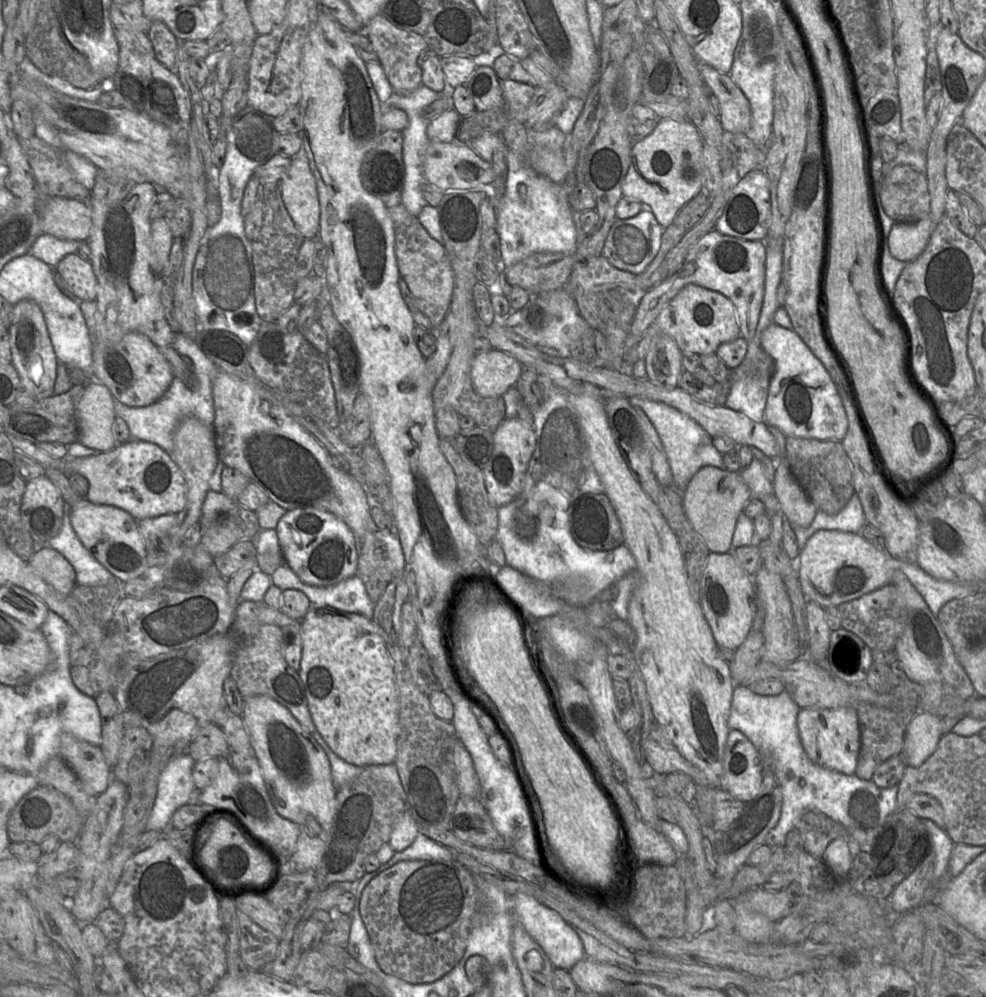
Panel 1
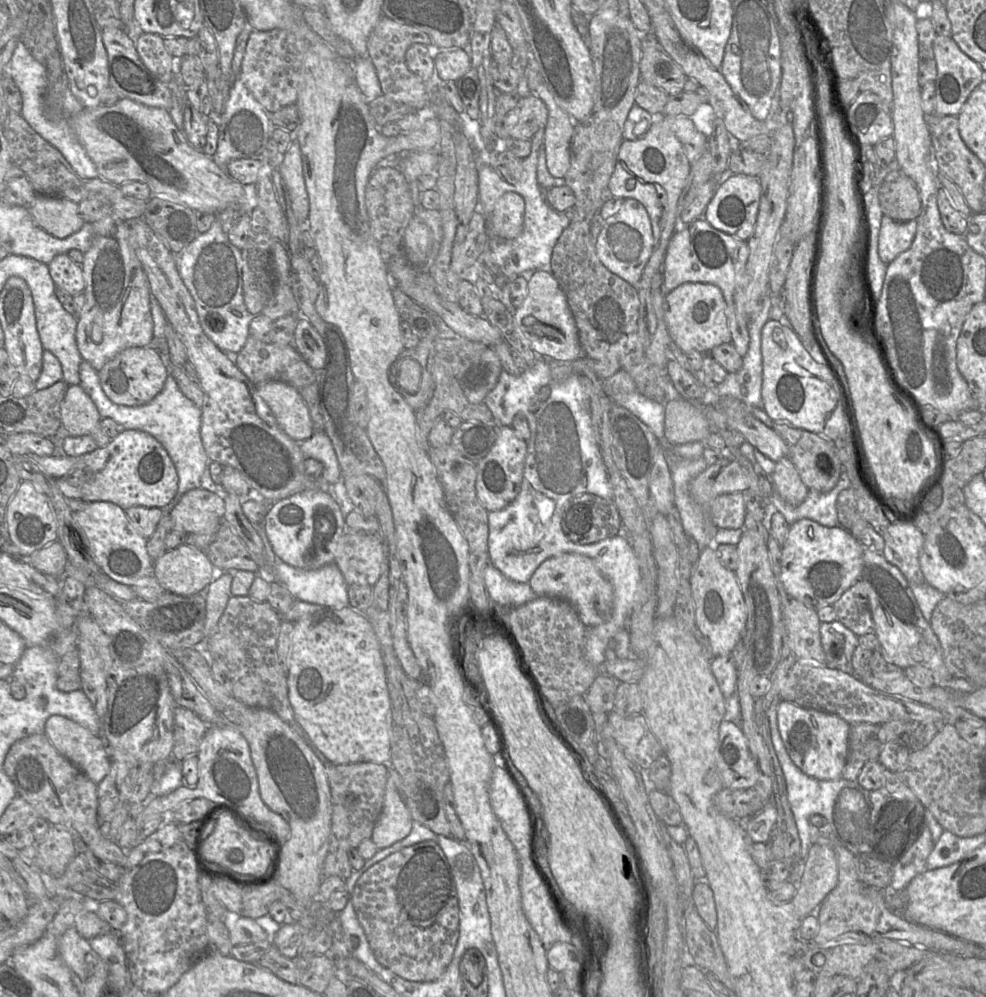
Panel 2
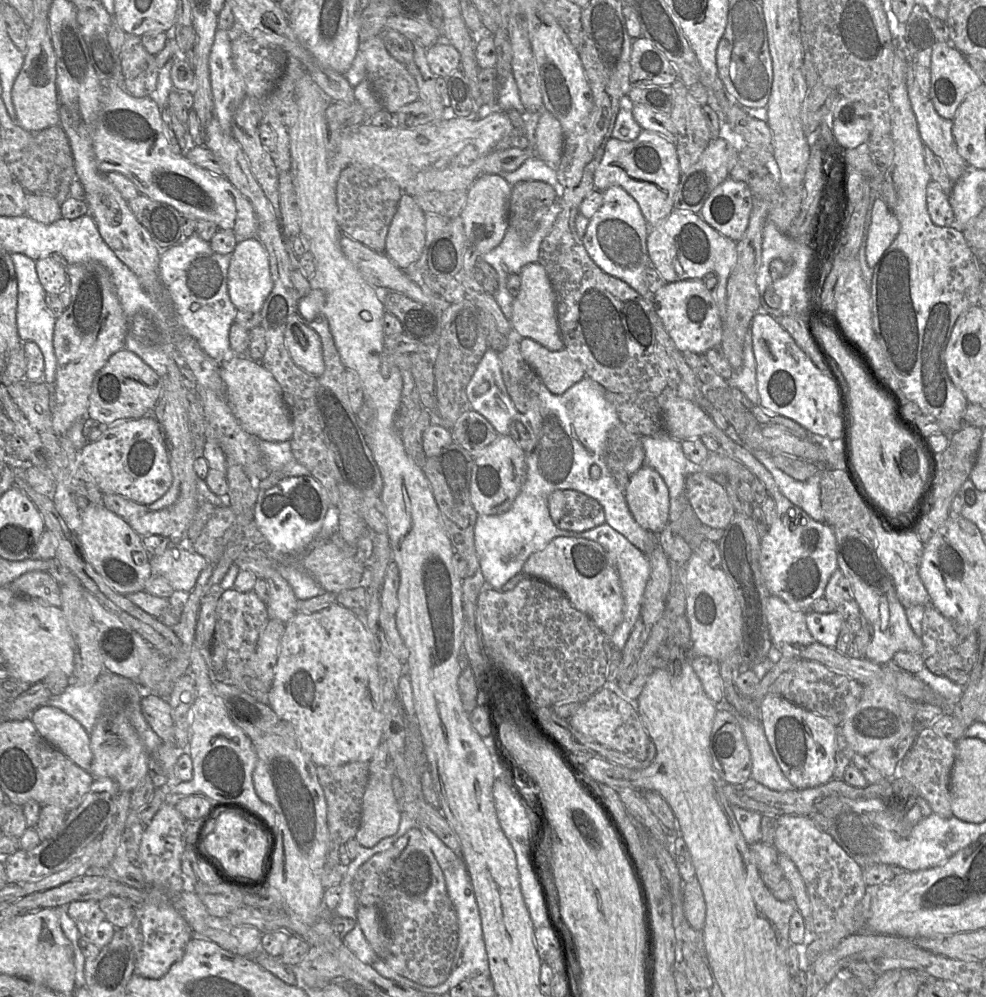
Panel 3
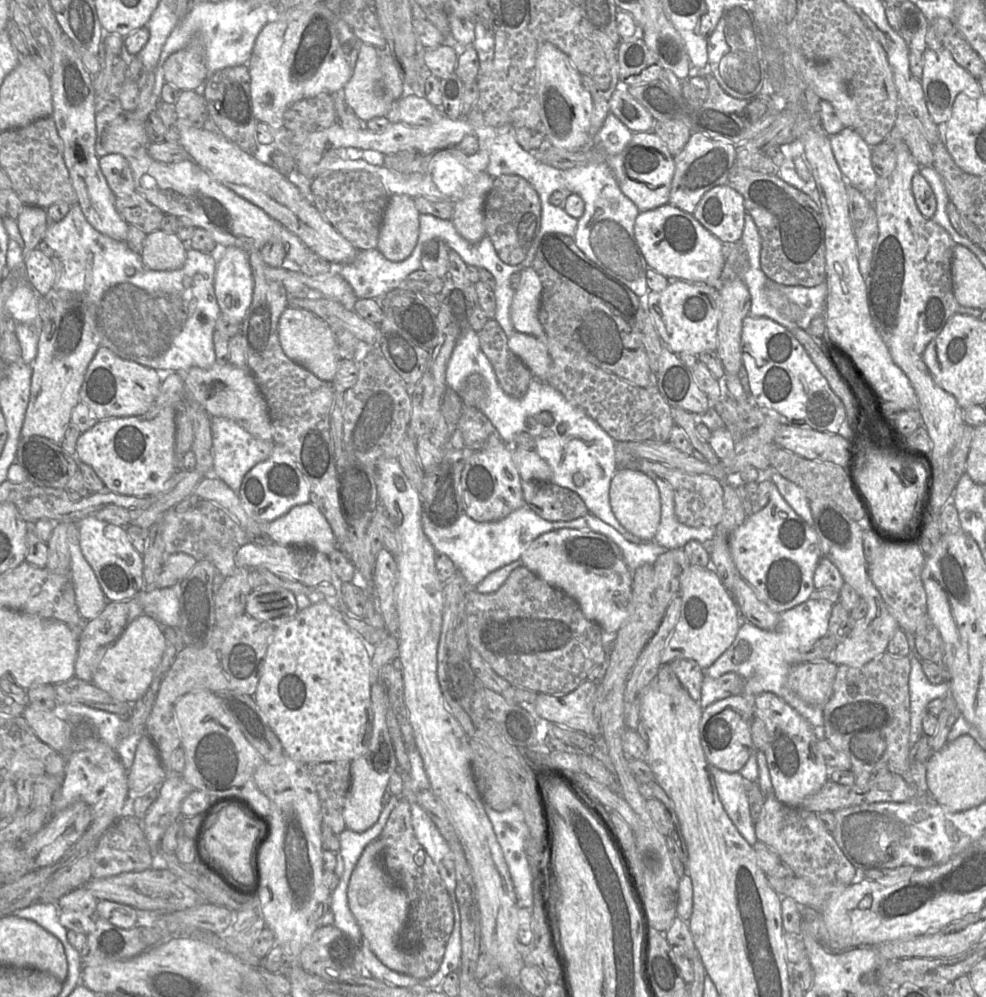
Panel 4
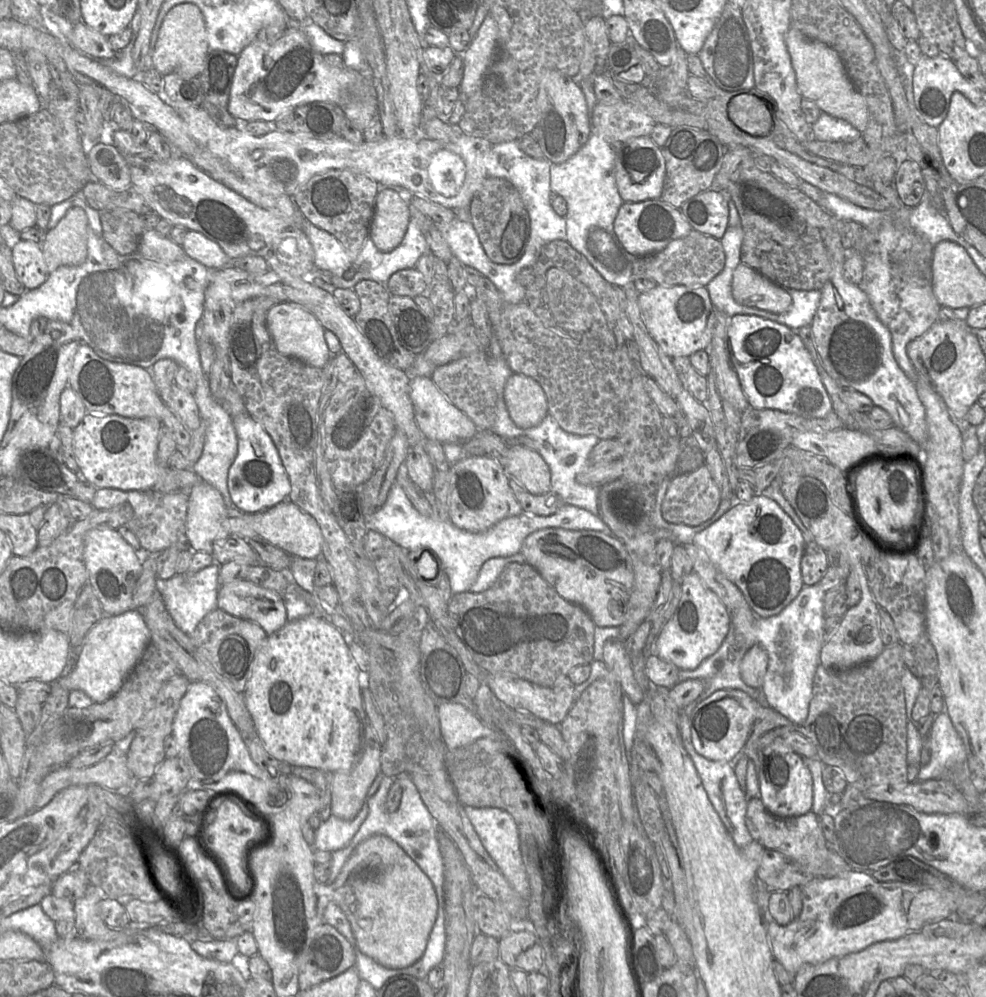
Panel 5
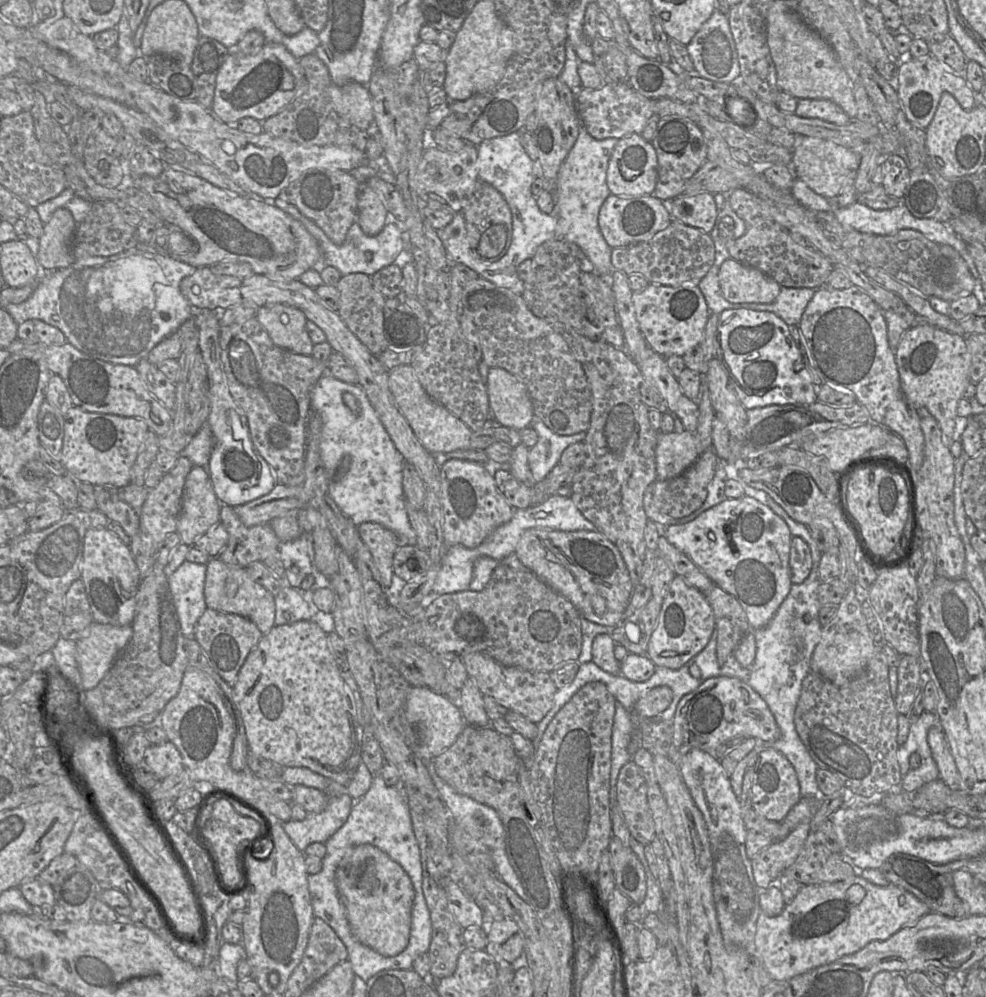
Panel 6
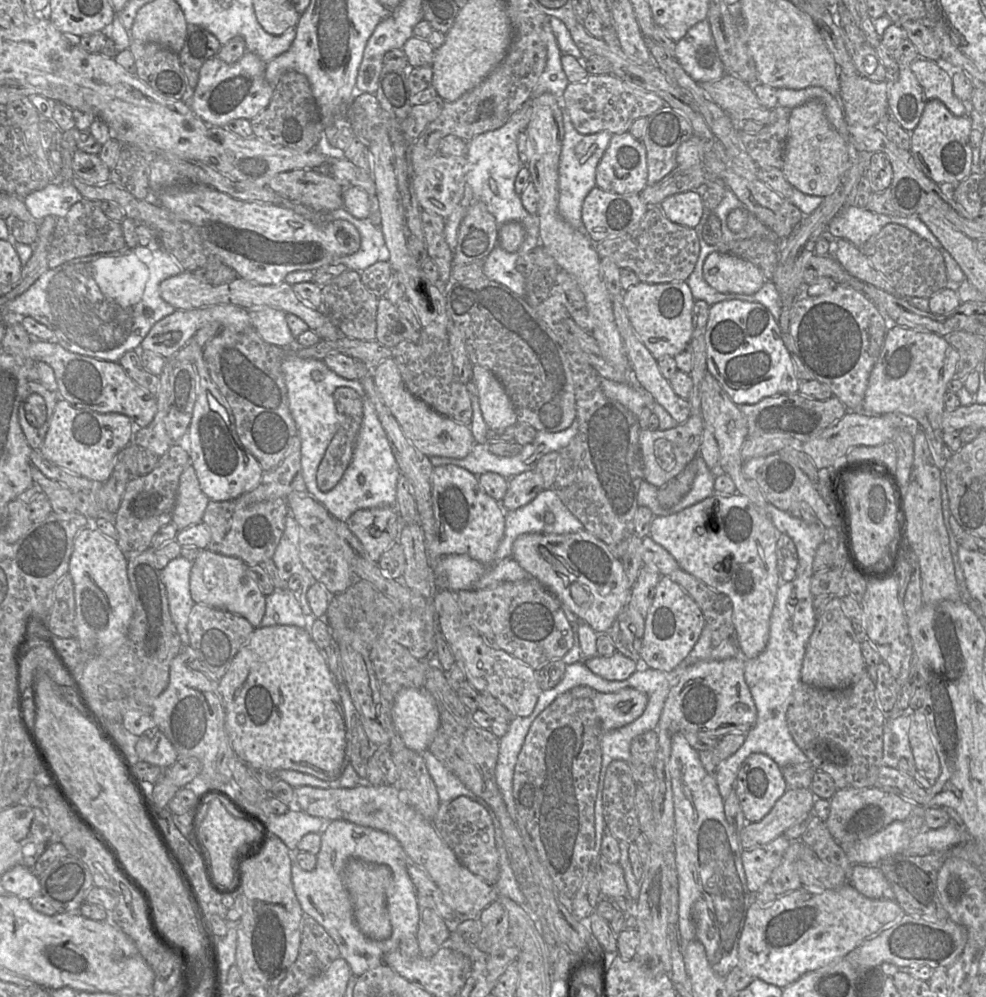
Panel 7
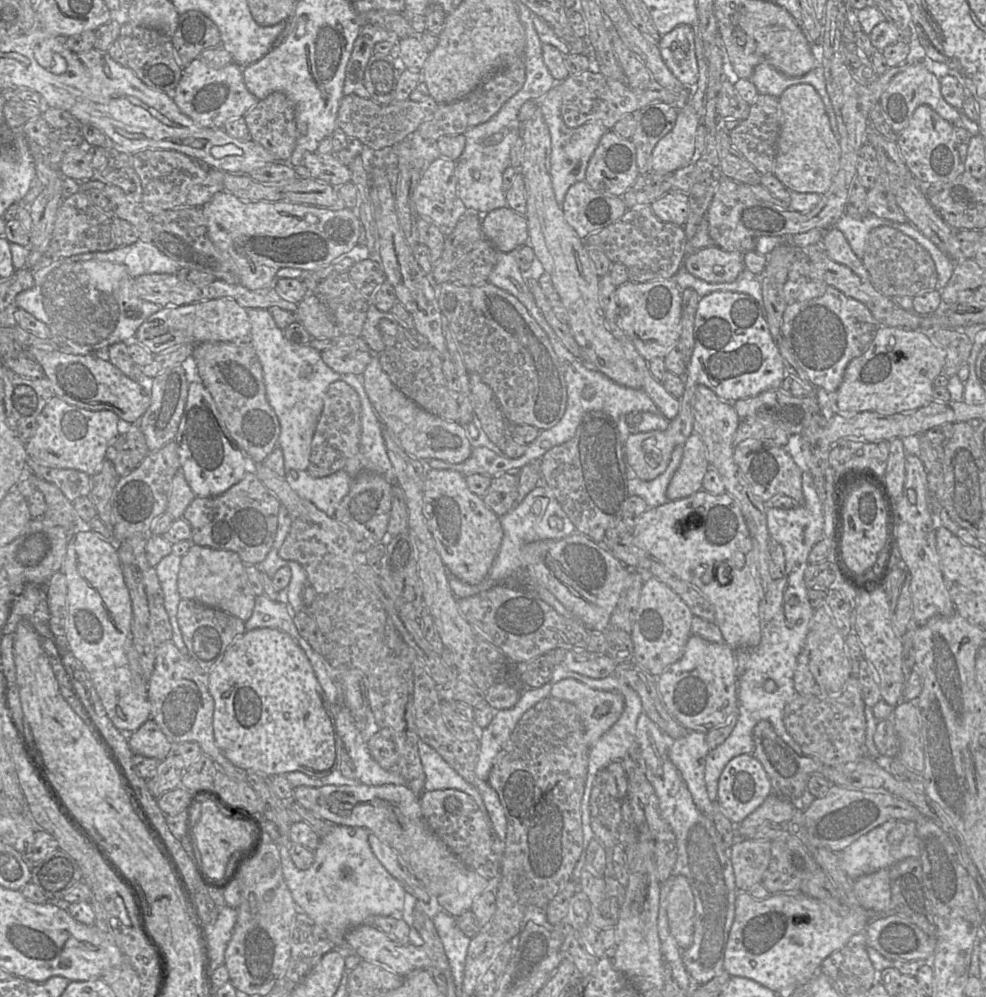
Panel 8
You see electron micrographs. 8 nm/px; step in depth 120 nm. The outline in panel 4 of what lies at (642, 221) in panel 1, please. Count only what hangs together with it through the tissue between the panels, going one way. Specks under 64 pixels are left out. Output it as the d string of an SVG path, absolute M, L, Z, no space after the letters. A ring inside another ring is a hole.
M606 162L590 164L562 171L564 188L579 195L585 211L578 219L575 236L577 247L611 276L627 285L637 296L650 291L646 272L649 268L634 235L634 226L640 211L620 190L617 180Z

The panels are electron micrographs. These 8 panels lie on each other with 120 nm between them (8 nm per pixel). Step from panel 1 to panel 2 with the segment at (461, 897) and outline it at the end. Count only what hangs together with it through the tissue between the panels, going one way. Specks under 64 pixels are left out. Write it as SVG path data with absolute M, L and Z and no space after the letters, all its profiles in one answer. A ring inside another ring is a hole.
M435 841L404 847L368 868L352 893L358 920L376 960L409 981L439 979L459 938L459 902L448 860Z

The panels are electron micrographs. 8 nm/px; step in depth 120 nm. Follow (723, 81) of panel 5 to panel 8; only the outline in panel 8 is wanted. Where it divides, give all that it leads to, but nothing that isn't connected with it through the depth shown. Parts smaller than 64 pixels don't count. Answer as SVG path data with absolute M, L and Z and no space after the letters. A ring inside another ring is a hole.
M680 25L658 41L661 56L675 77L686 87L694 87L699 78L694 29Z

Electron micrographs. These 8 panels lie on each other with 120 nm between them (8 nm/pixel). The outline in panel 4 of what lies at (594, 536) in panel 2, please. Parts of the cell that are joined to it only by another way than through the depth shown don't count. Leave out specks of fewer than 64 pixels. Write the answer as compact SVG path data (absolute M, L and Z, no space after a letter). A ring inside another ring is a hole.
M522 481L521 487L525 505L546 521L571 521L589 514L578 494L553 482Z

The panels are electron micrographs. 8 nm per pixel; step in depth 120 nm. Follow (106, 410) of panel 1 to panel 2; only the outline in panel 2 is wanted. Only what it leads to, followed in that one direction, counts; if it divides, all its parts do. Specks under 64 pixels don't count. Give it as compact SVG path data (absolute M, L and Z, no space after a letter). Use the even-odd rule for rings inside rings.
M80 384L68 386L61 403L62 429L71 436L91 436L98 447L106 446L111 438L100 427L101 416L90 396Z

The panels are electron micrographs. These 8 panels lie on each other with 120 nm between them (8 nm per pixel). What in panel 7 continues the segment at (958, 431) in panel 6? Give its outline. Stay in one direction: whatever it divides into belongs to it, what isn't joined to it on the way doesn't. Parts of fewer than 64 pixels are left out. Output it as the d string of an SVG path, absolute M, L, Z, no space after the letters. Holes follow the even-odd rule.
M891 322L888 325L882 351L868 380L861 412L874 415L903 414L915 419L925 433L934 464L942 470L946 463L942 429L942 416L946 411L944 395L948 391L949 382L955 377L959 354L943 336L930 331L915 331Z

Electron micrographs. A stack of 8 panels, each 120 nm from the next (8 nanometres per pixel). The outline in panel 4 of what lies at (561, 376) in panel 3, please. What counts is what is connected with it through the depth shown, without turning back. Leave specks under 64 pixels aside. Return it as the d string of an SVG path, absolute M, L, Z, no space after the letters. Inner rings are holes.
M516 331L508 337L508 346L538 380L545 381L551 368L551 357L543 341Z

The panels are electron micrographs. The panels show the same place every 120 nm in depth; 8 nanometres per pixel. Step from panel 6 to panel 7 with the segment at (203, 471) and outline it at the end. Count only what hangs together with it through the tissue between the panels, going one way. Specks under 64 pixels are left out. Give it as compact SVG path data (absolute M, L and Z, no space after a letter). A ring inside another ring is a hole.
M188 465L180 475L171 523L178 531L201 523L209 501L201 490L194 468Z

